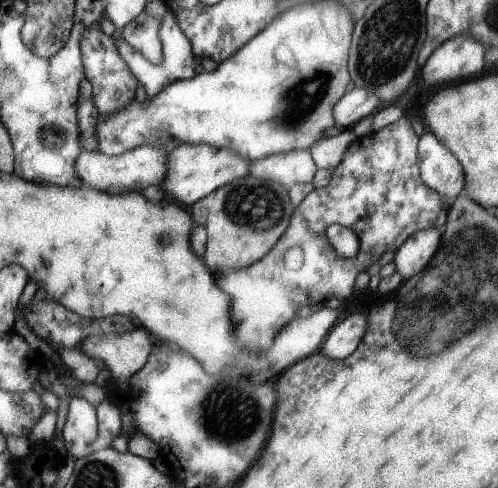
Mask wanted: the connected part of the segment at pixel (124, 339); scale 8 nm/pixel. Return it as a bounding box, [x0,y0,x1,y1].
[79,326,152,396]

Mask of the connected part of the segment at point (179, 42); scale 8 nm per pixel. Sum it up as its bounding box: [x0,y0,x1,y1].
[114,11,200,99]

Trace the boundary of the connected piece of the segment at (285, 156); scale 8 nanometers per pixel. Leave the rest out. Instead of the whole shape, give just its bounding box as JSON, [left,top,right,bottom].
[249,149,317,187]

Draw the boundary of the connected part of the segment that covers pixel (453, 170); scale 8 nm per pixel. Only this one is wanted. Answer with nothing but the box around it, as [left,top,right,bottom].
[418,130,466,200]

